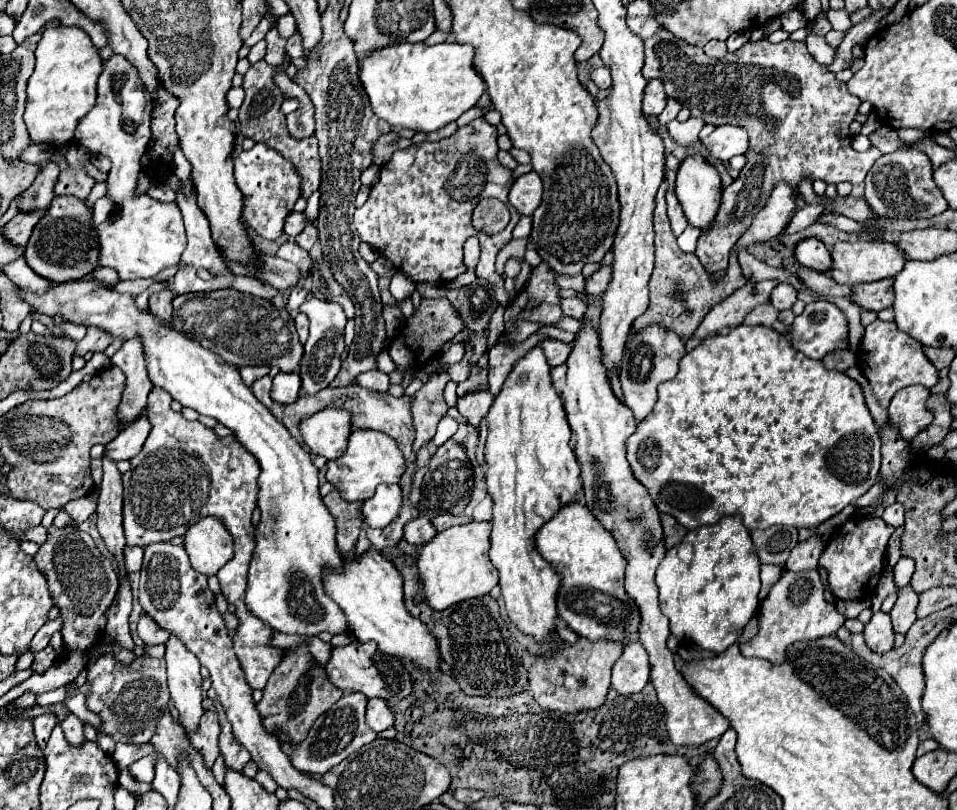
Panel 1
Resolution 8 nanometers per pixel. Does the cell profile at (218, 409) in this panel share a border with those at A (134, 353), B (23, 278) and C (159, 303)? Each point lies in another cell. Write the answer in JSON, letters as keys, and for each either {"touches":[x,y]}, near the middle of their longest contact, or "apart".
{"A":{"touches":[144,356]},"B":{"touches":[34,292]},"C":{"touches":[157,319]}}

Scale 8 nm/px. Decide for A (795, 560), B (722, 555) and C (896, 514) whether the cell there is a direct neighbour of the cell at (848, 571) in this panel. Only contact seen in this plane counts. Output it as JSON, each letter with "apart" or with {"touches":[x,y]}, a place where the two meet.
{"A":{"touches":[820,554]},"B":"apart","C":{"touches":[887,523]}}

